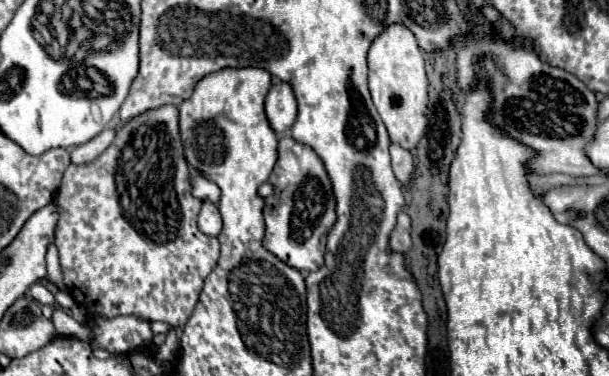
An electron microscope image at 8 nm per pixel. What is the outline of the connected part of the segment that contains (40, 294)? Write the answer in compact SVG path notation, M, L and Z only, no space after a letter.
M35 283L35 285L29 289L29 295L31 295L31 299L35 299L35 301L41 303L41 305L55 307L55 299L53 299L53 295L45 289L43 283Z

